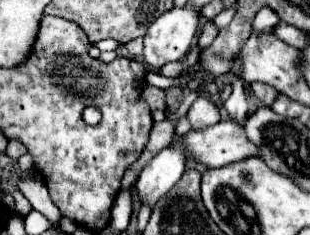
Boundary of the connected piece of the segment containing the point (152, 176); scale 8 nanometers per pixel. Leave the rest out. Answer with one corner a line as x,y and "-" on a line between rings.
171,147
161,149
159,155
155,155
147,163
147,167
141,171
135,183
139,203
149,205
149,209
153,209
157,201
163,197
163,193
169,193
171,187
181,179
183,171
185,157

